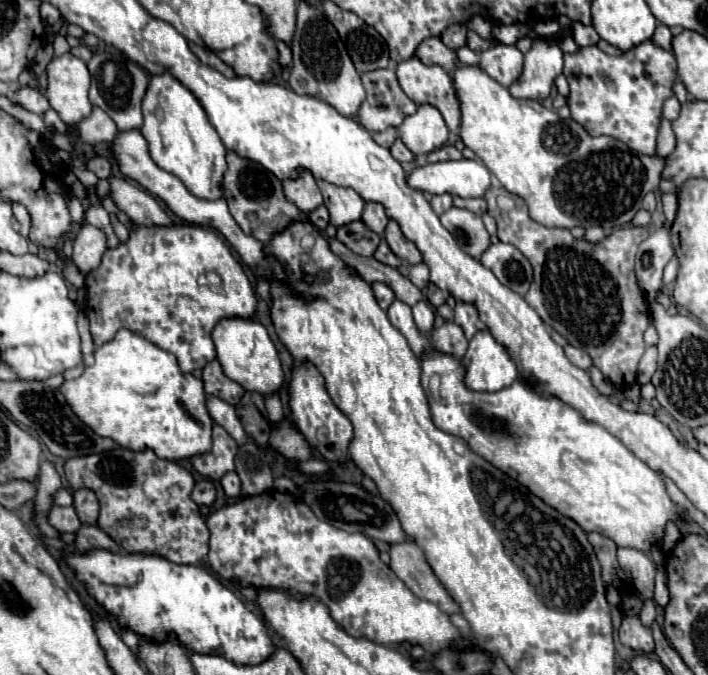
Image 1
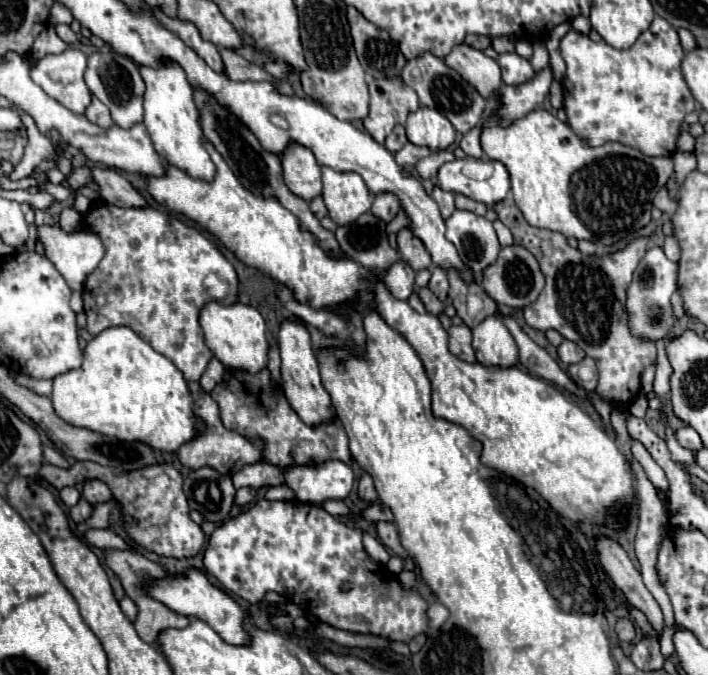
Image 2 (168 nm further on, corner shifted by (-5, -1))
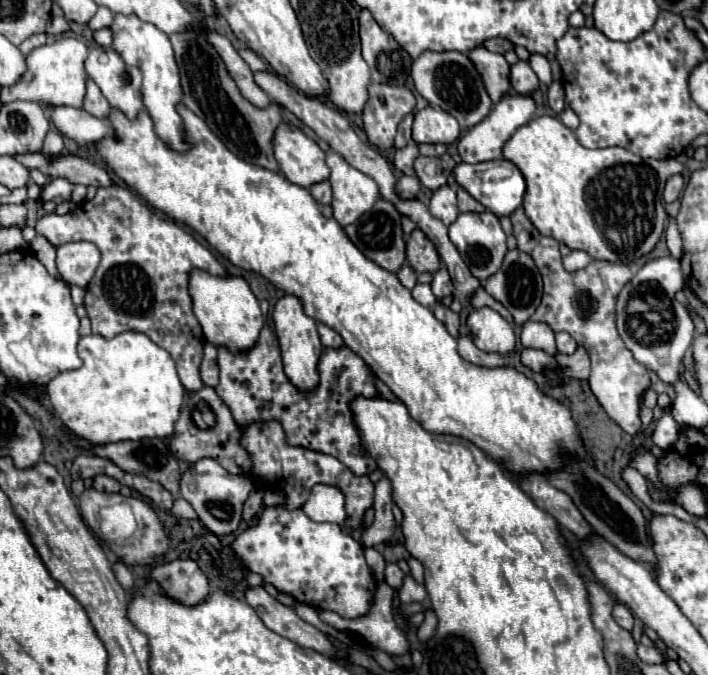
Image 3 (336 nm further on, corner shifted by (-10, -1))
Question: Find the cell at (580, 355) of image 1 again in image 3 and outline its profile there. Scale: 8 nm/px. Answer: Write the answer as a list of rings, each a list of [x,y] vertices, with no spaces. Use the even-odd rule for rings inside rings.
[[[557,333],[555,339],[557,339],[557,351],[561,355],[573,355],[577,351],[577,341],[569,333]]]

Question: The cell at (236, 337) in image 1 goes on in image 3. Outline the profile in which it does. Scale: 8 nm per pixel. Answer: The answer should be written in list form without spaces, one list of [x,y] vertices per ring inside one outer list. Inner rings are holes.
[[[191,273],[191,297],[197,321],[203,327],[203,335],[215,347],[225,347],[231,353],[243,353],[257,345],[259,333],[265,325],[259,303],[251,293],[243,277],[213,277],[209,273]]]

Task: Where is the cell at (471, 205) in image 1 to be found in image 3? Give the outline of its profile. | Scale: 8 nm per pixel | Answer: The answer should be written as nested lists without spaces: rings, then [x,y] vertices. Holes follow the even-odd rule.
[[[457,189],[457,199],[459,199],[459,209],[465,213],[465,211],[477,211],[477,213],[483,213],[485,211],[485,207],[479,203],[479,201],[475,201],[465,189]]]

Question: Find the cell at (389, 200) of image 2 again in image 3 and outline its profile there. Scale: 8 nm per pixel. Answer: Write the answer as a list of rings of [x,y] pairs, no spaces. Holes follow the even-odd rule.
[[[401,175],[397,179],[397,185],[395,185],[395,191],[401,199],[413,199],[417,193],[419,193],[419,179],[417,177],[407,177],[407,175]]]

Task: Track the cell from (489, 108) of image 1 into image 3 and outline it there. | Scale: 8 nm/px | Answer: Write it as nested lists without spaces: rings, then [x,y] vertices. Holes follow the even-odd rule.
[[[547,115],[537,117],[515,131],[503,147],[503,157],[515,163],[527,181],[523,207],[539,233],[551,235],[571,249],[583,249],[593,259],[611,263],[635,261],[655,247],[663,235],[667,217],[661,203],[665,181],[667,177],[683,171],[683,165],[677,159],[643,159],[623,147],[607,147],[597,151],[585,149],[571,129]]]

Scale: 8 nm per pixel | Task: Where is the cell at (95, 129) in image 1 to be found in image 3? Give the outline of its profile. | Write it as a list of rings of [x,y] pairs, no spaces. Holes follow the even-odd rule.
[[[89,79],[87,81],[87,95],[85,95],[85,101],[83,101],[83,109],[99,119],[107,119],[113,111],[113,107],[109,105],[109,101],[103,97],[101,89]]]

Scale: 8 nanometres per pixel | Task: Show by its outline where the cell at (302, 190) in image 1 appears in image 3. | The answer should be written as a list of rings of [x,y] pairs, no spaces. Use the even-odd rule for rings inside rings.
[[[283,121],[275,131],[273,145],[275,145],[275,159],[279,161],[283,175],[291,183],[309,189],[329,179],[323,149],[299,127]]]

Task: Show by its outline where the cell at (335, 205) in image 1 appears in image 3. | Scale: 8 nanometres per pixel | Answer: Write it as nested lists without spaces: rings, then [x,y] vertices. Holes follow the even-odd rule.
[[[335,151],[327,155],[327,167],[331,169],[333,219],[341,227],[347,227],[375,205],[379,199],[379,187],[371,177],[351,167]]]

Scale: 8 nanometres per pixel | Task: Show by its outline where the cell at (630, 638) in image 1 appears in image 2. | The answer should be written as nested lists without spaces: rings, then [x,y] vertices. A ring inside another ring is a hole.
[[[618,619],[614,629],[616,629],[616,635],[620,641],[632,641],[636,637],[636,627],[630,619]]]

